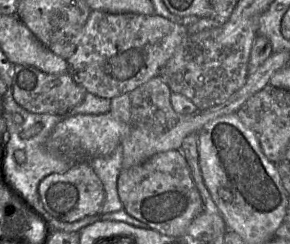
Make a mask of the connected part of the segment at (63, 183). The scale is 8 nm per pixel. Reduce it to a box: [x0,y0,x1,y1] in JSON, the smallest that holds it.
[38,160,105,222]

